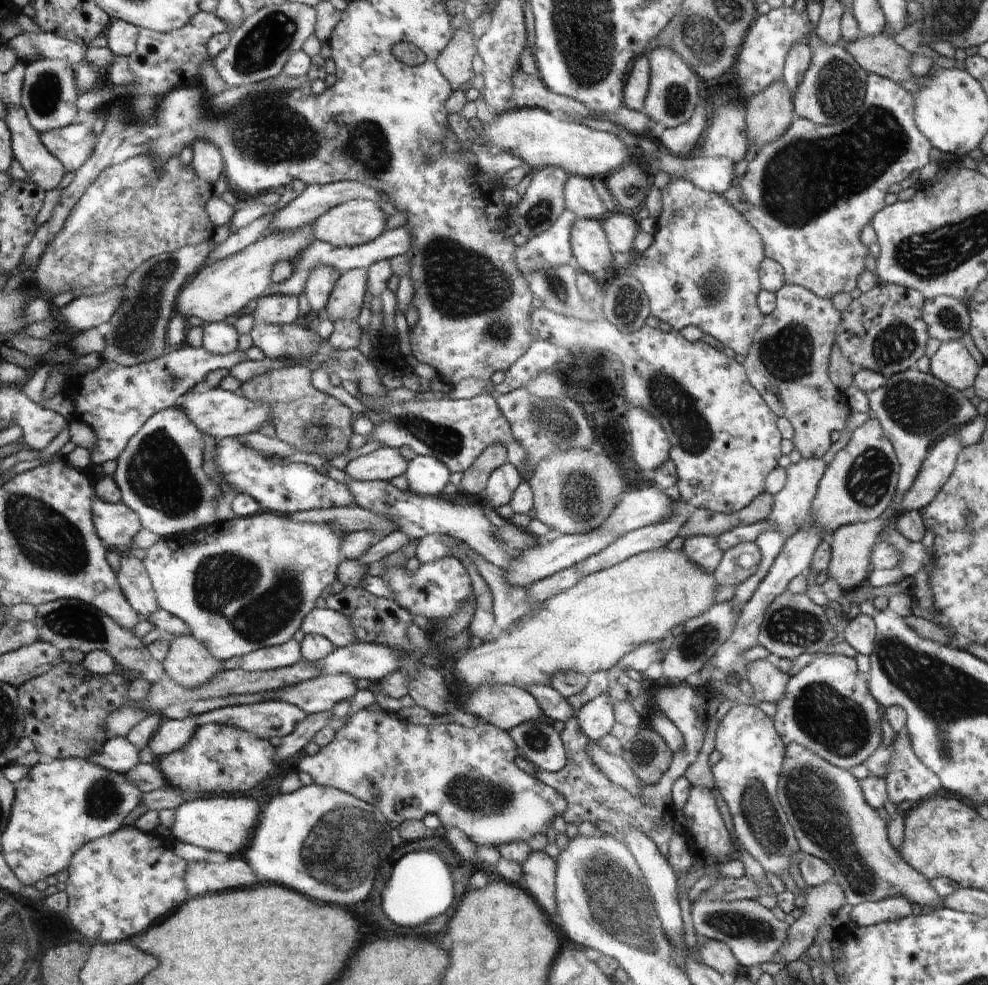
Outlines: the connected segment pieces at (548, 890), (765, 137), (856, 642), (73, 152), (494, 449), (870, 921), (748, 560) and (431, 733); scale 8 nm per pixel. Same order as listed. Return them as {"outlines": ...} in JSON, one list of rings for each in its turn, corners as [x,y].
{"outlines":[[[[530,851],[521,862],[522,886],[537,900],[546,912],[554,915],[558,912],[556,899],[556,862],[545,851]]],[[[784,76],[780,82],[748,98],[745,109],[749,142],[761,147],[780,139],[796,117],[793,96]]],[[[860,613],[855,618],[848,618],[844,631],[844,640],[852,646],[854,652],[869,656],[874,650],[877,628],[873,617]]],[[[85,124],[70,126],[40,133],[45,145],[54,153],[66,167],[67,172],[76,172],[86,164],[94,150],[94,136]]],[[[502,443],[490,445],[464,472],[458,490],[468,494],[479,494],[484,490],[490,473],[506,462],[507,448]]],[[[892,897],[880,902],[863,902],[850,912],[852,925],[869,927],[889,923],[914,914],[913,906],[904,897]]],[[[741,542],[724,552],[714,570],[722,586],[738,586],[758,570],[761,555],[754,542]]],[[[363,708],[347,716],[346,723],[335,732],[332,742],[319,747],[315,755],[300,757],[296,770],[308,772],[317,785],[340,789],[374,805],[380,812],[386,812],[386,820],[390,820],[394,828],[400,828],[410,819],[422,821],[426,814],[436,814],[443,822],[442,828],[450,825],[462,829],[478,846],[527,842],[535,834],[546,834],[556,816],[563,816],[566,812],[568,802],[565,796],[518,768],[514,760],[522,752],[507,731],[479,721],[485,724],[475,728],[458,723],[417,725],[404,721],[394,712],[379,713]]]]}

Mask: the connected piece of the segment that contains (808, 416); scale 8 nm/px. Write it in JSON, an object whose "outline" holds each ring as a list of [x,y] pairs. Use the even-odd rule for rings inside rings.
{"outline":[[[784,283],[775,295],[775,309],[765,315],[765,322],[753,336],[753,344],[743,362],[744,370],[766,404],[779,417],[784,416],[792,423],[794,437],[789,446],[798,450],[804,459],[820,459],[832,446],[830,434],[842,430],[852,412],[844,390],[837,389],[828,374],[829,356],[841,326],[841,312],[834,307],[832,300],[822,298],[800,285]]]}

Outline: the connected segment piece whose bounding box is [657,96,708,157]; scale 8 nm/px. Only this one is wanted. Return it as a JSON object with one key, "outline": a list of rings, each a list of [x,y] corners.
{"outline":[[[699,96],[696,111],[693,112],[693,116],[688,122],[659,132],[657,142],[662,149],[677,157],[687,157],[694,149],[706,128],[706,120],[708,120],[706,102],[702,102],[700,98]]]}

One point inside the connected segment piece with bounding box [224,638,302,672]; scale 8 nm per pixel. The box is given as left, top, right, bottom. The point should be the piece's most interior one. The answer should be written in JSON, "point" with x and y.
{"point":[284,655]}

